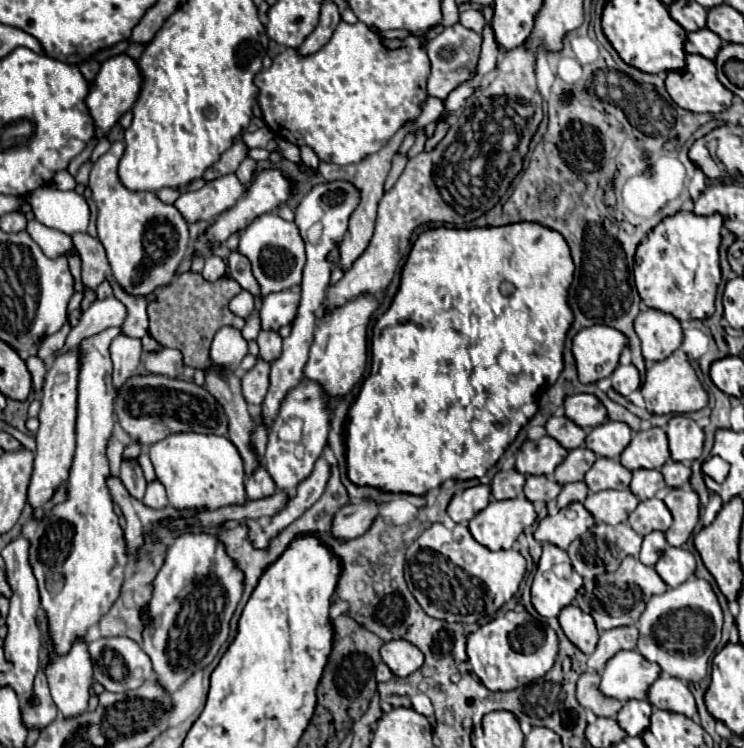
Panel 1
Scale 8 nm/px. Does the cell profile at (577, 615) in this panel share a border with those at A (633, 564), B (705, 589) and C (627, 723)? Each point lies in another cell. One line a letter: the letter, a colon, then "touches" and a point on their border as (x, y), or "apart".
A: touches (592, 618)
B: apart
C: apart

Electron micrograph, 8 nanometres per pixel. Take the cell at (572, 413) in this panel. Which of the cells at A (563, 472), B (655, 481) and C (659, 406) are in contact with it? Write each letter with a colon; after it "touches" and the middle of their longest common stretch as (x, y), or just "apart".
A: apart
B: apart
C: apart

